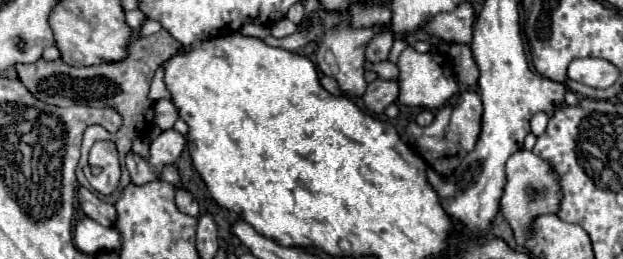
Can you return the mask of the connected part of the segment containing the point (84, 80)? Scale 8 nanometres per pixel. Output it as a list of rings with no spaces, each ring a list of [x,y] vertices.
[[[160,30],[148,38],[140,38],[140,40],[132,40],[128,44],[128,56],[120,62],[106,62],[106,64],[98,64],[98,66],[68,66],[62,60],[54,60],[54,62],[46,62],[46,60],[36,60],[32,64],[16,64],[16,74],[18,80],[28,88],[30,94],[34,94],[38,100],[46,102],[46,104],[54,104],[54,106],[74,106],[74,104],[86,104],[86,106],[110,106],[114,108],[120,116],[122,116],[122,126],[116,134],[110,134],[99,125],[92,125],[86,128],[82,144],[81,156],[76,168],[76,178],[80,186],[88,188],[88,180],[84,178],[82,165],[86,165],[88,155],[93,143],[97,140],[110,139],[116,148],[121,167],[121,177],[117,190],[109,197],[107,202],[115,204],[119,199],[121,191],[131,183],[129,172],[125,165],[125,157],[130,152],[132,140],[136,136],[142,136],[150,130],[152,122],[154,122],[154,102],[148,100],[148,88],[150,82],[154,78],[156,68],[170,56],[174,56],[178,50],[182,48],[182,44],[178,40],[172,38],[172,34],[168,30]]]

